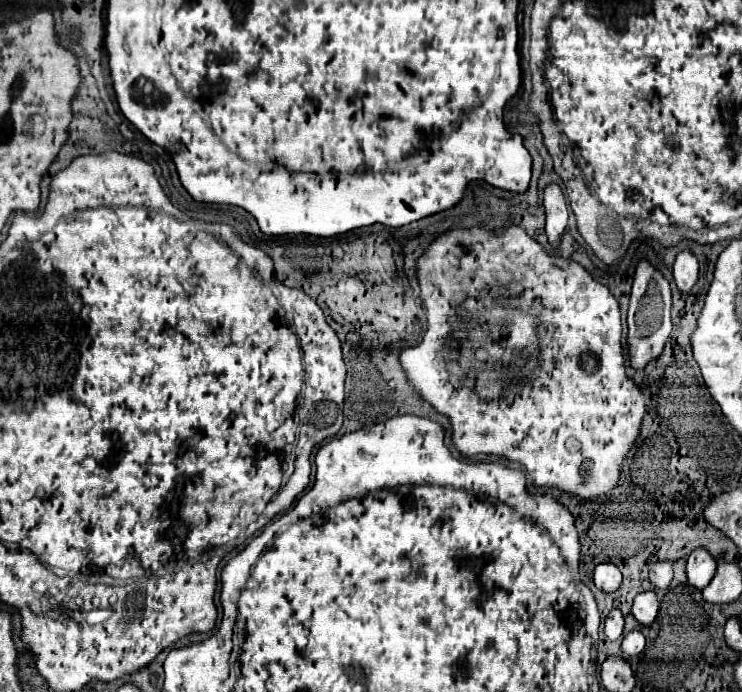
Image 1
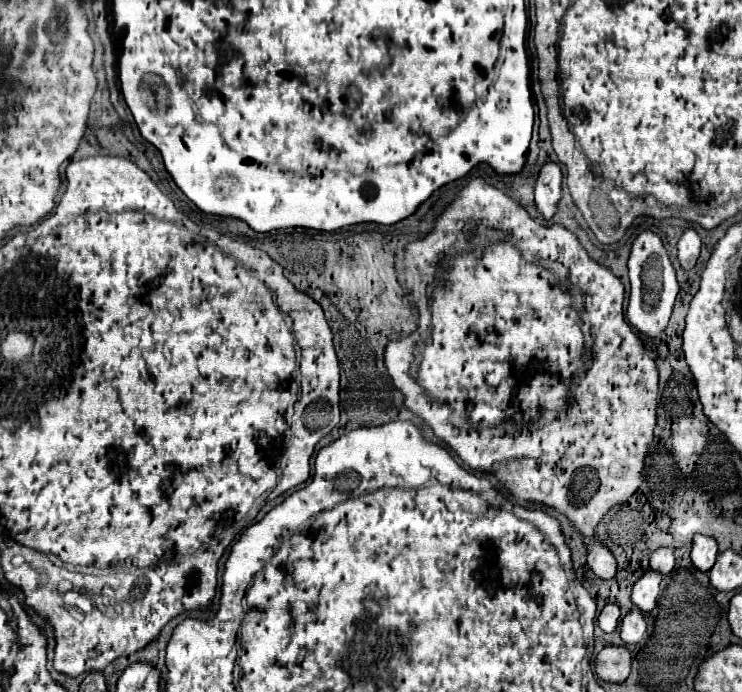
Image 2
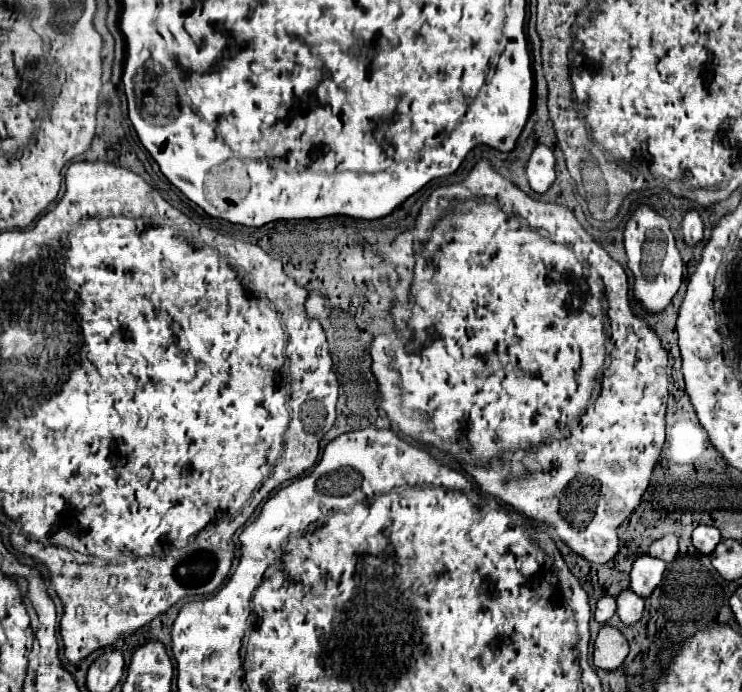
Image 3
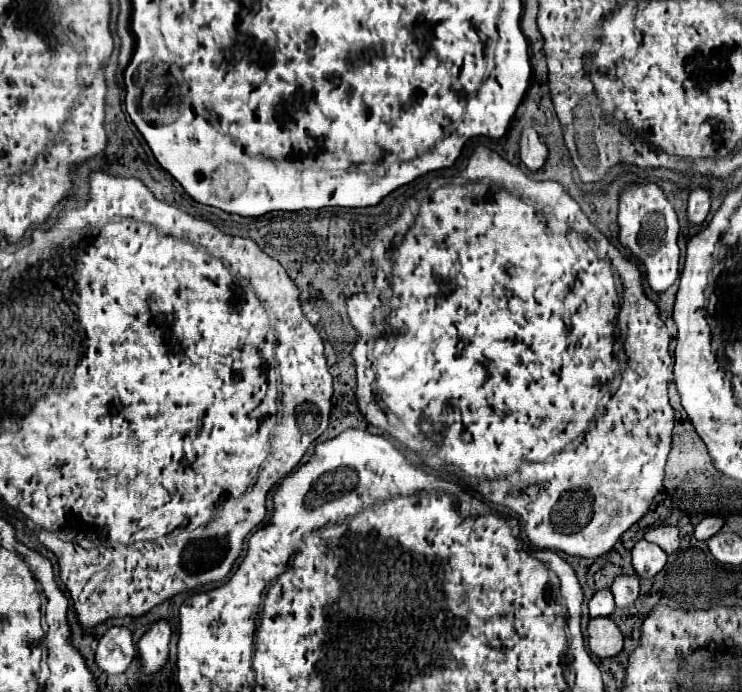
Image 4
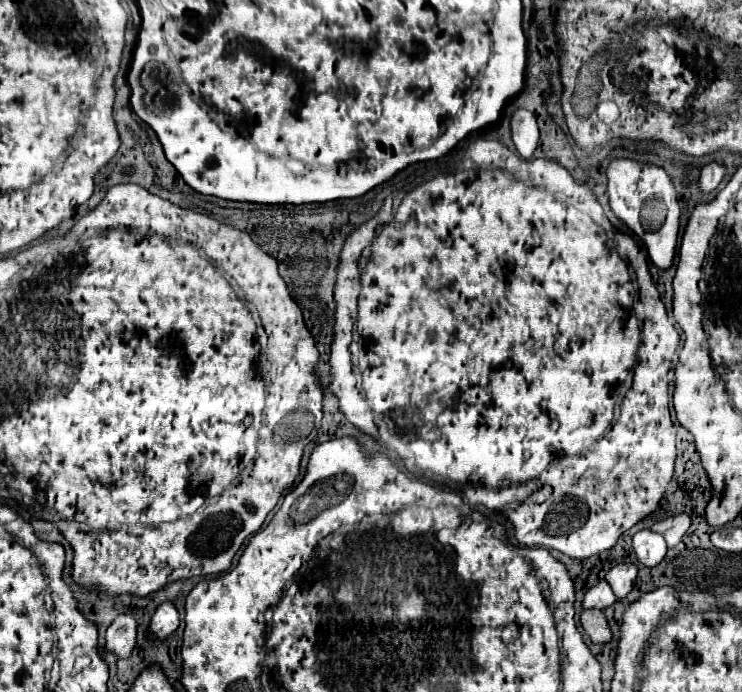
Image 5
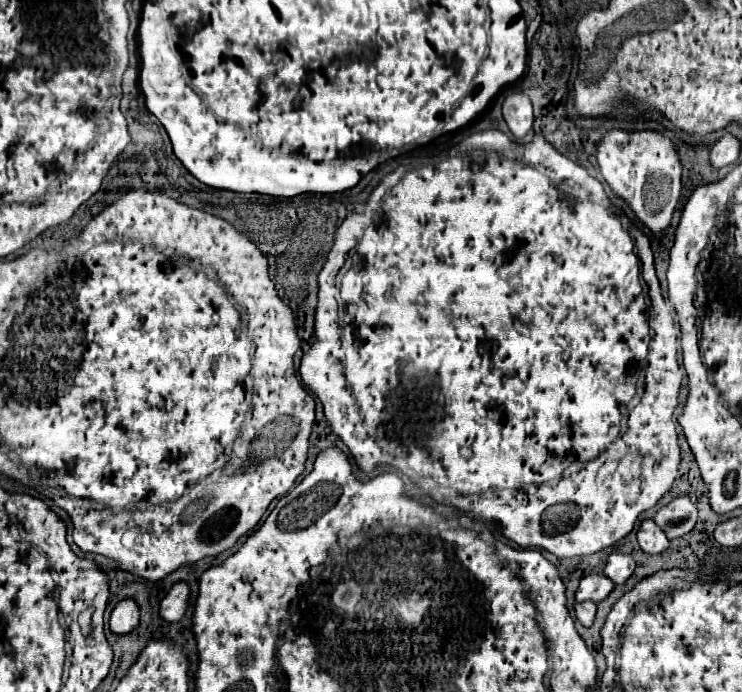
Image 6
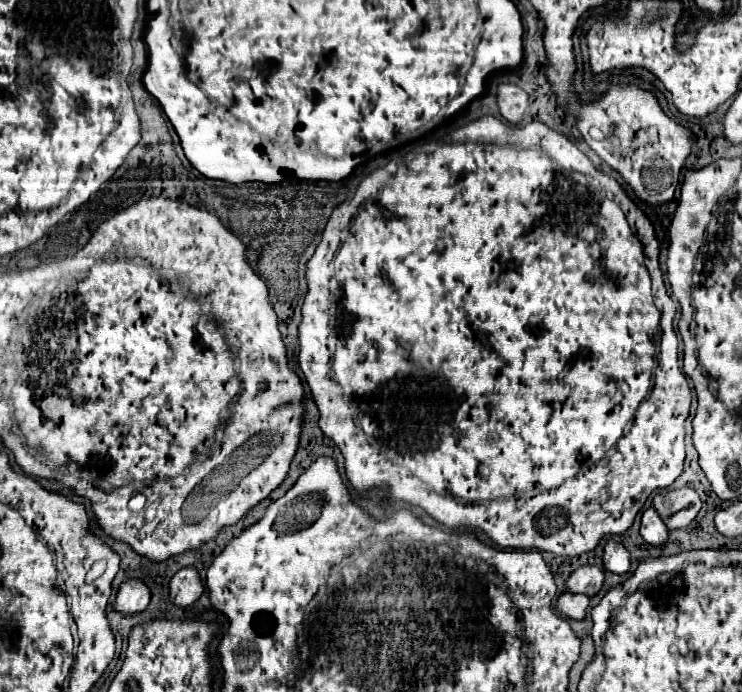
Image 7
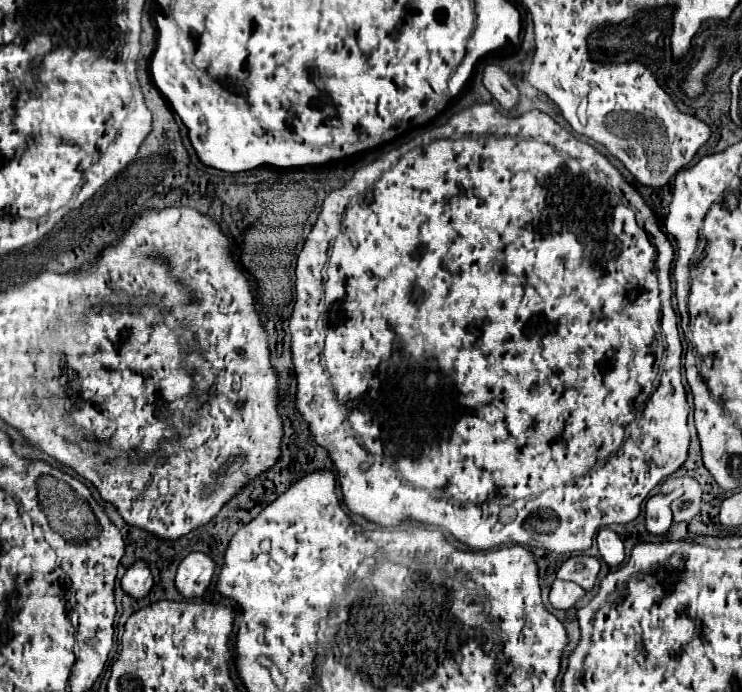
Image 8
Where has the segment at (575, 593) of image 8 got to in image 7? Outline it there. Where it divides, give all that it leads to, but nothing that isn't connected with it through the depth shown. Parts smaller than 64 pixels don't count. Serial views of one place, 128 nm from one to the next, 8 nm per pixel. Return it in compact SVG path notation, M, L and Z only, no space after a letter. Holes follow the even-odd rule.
M562 592L558 596L558 604L556 604L556 610L570 616L572 620L584 620L586 614L588 614L588 608L590 608L590 598L580 594L572 594L572 592Z

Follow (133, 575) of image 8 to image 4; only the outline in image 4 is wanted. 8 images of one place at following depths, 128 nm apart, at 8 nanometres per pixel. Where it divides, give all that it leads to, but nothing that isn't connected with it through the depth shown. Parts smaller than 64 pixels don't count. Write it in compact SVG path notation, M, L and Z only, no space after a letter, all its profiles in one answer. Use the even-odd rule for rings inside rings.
M110 628L98 644L96 666L106 674L122 674L134 660L136 650L128 628Z

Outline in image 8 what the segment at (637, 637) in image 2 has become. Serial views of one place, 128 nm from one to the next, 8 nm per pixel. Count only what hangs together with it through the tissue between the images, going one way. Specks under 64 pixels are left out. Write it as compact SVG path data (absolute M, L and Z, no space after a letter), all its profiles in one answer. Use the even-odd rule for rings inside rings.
M610 528L598 532L598 550L610 568L618 568L624 562L624 544Z

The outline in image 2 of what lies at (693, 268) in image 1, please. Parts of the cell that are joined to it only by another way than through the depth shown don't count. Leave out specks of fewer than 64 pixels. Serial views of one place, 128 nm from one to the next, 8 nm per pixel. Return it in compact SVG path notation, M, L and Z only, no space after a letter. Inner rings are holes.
M686 230L678 242L678 262L682 266L684 272L692 270L696 266L696 260L700 256L700 236L696 234L696 230Z

